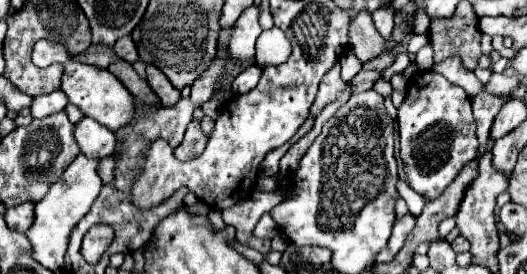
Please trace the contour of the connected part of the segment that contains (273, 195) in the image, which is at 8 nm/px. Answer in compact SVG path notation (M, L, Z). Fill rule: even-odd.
M277 188L277 192L257 192L255 190L241 204L235 204L233 208L223 210L223 220L229 226L235 226L239 242L243 242L243 244L247 244L251 248L257 248L263 254L269 254L271 240L255 238L251 232L253 232L255 224L259 222L259 218L265 212L269 212L271 208L275 208L281 200L283 200L283 196L281 196L281 190L279 188Z

